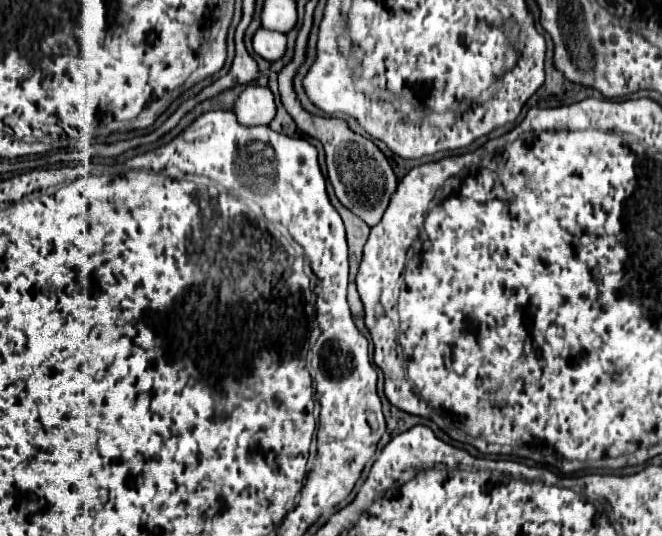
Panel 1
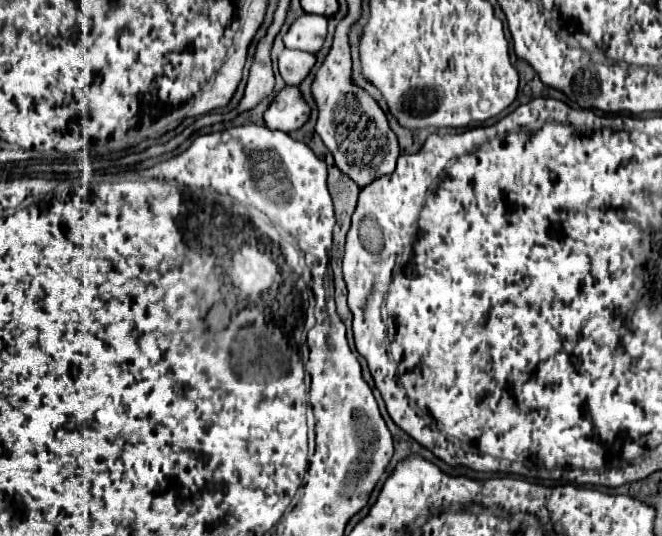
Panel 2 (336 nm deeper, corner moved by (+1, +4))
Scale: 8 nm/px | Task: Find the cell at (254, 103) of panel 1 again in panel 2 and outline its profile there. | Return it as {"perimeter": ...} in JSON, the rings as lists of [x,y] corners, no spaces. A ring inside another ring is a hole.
{"perimeter":[[[285,86],[275,98],[271,98],[271,104],[265,110],[263,118],[265,126],[271,130],[293,132],[307,122],[309,106],[295,86]]]}

